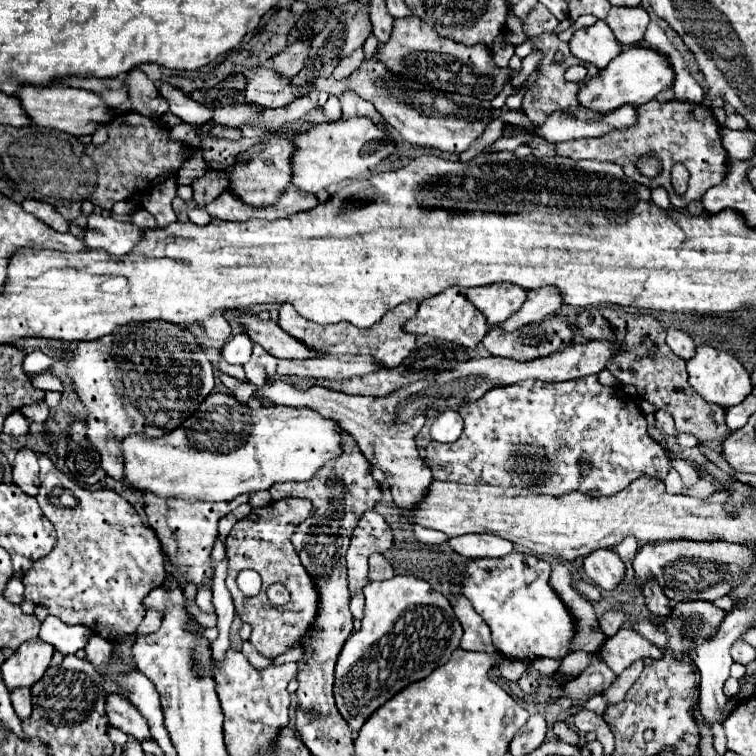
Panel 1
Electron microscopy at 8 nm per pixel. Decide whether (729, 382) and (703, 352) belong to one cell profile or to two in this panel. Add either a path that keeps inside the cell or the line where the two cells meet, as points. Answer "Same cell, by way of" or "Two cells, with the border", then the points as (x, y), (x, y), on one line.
Same cell, by way of (730, 379), (719, 363)

